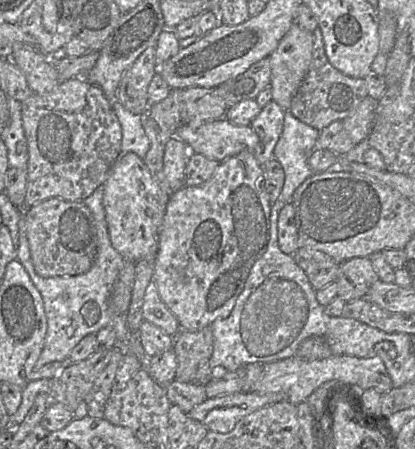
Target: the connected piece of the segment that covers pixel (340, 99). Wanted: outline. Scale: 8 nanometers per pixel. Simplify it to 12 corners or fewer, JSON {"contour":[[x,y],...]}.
{"contour":[[313,31],[309,70],[289,110],[322,130],[352,114],[366,81],[328,61]]}

